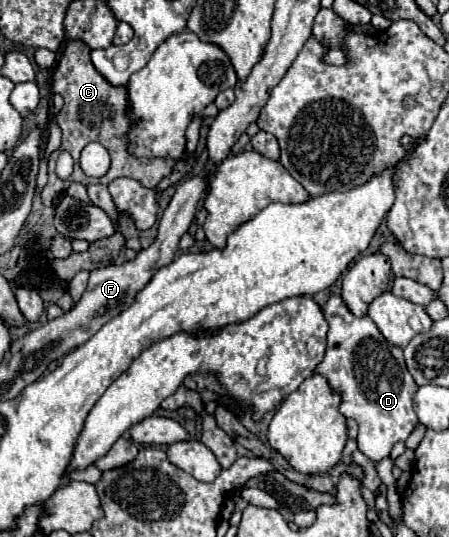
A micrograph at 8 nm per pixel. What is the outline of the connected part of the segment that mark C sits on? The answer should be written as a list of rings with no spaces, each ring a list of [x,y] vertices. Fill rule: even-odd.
[[[71,41],[65,45],[63,49],[63,55],[53,71],[53,91],[59,93],[63,99],[65,99],[65,105],[63,109],[59,111],[59,115],[55,117],[61,131],[63,131],[63,143],[61,143],[61,149],[69,151],[73,161],[75,161],[75,171],[73,175],[67,179],[67,181],[61,181],[57,175],[55,175],[55,159],[59,155],[59,151],[51,153],[51,161],[49,161],[49,183],[47,187],[43,189],[41,193],[41,199],[43,199],[43,205],[51,207],[55,203],[55,199],[59,195],[63,195],[63,191],[69,189],[71,183],[83,183],[85,187],[87,185],[93,185],[93,183],[101,183],[101,185],[107,185],[111,183],[113,179],[117,177],[131,177],[131,179],[137,179],[143,187],[157,187],[159,181],[163,177],[169,177],[177,159],[171,159],[171,157],[151,157],[151,159],[143,159],[143,157],[135,157],[129,153],[127,149],[127,133],[129,129],[133,127],[133,121],[131,117],[127,115],[129,111],[129,97],[127,97],[127,89],[125,87],[113,87],[91,63],[91,57],[89,57],[89,47],[83,43],[83,41]],[[91,141],[97,141],[101,143],[109,155],[111,155],[111,169],[107,171],[107,175],[99,177],[99,179],[91,179],[87,177],[81,167],[79,167],[79,153],[81,149],[91,143]]]

